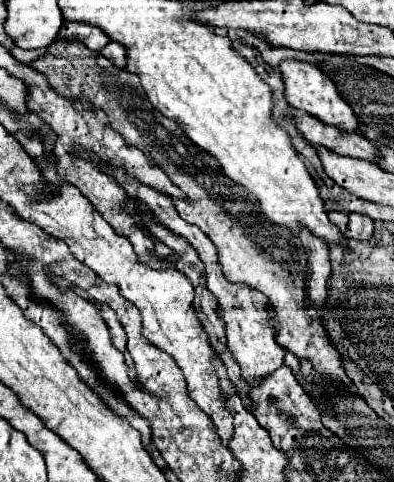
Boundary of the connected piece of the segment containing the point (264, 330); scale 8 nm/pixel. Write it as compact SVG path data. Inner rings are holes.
M78 148L80 156L84 160L92 160L96 168L100 168L102 172L106 172L112 180L116 180L128 196L144 202L154 216L166 224L166 228L170 228L172 232L184 236L194 250L198 252L200 260L204 262L204 274L208 278L208 290L218 298L220 304L220 316L226 322L226 334L228 334L228 348L234 356L234 360L240 364L242 368L242 378L244 380L260 380L260 376L268 376L268 372L274 372L282 362L284 362L284 348L276 342L276 322L270 318L270 314L266 312L266 296L260 294L258 290L246 286L246 284L234 284L230 280L226 280L226 276L220 272L220 264L218 264L218 256L216 256L216 248L210 242L210 238L194 224L182 220L172 204L172 200L168 196L160 196L160 192L156 192L154 188L148 188L146 184L140 184L134 176L130 176L122 166L112 166L102 162L94 152L86 150L86 148Z

